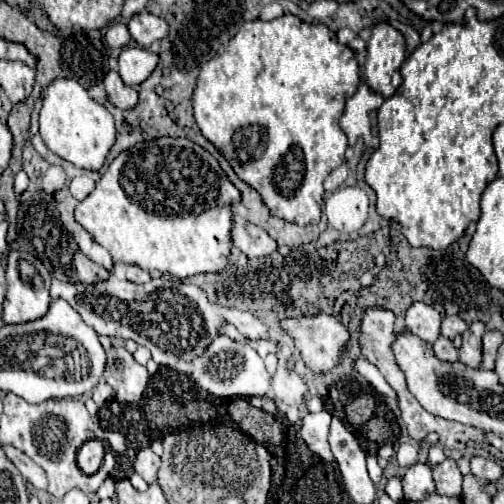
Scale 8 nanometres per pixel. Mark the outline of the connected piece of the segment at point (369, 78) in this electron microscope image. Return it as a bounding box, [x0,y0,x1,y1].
[364,23,406,97]

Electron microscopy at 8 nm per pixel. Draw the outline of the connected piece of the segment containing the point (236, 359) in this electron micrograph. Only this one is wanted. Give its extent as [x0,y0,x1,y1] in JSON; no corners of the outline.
[188,333,270,397]

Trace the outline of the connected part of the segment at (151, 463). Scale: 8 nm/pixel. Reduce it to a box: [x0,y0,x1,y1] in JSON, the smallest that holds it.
[134,449,160,483]

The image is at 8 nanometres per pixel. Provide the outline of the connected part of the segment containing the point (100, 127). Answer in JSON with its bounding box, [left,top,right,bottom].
[40,79,116,171]

